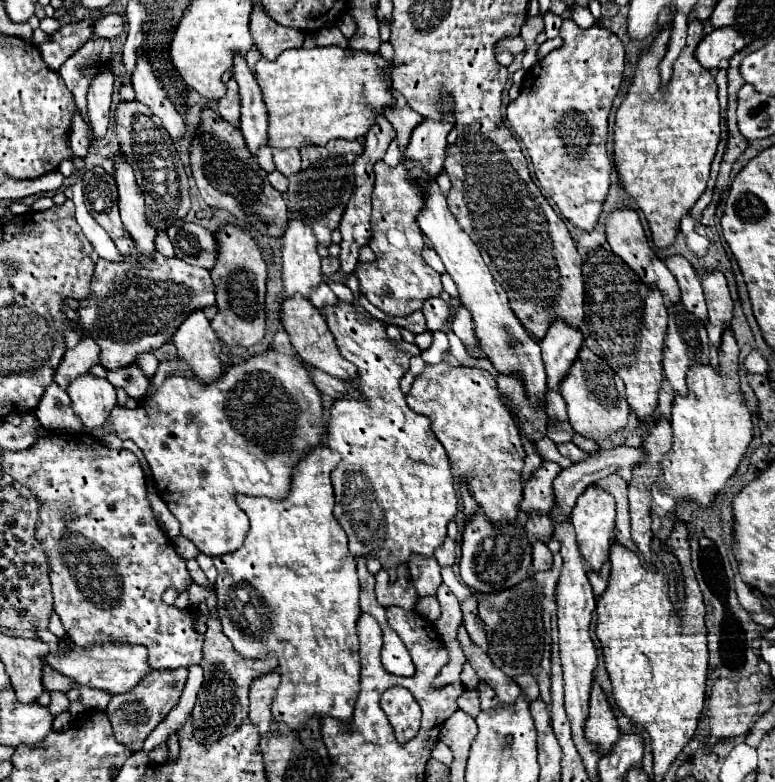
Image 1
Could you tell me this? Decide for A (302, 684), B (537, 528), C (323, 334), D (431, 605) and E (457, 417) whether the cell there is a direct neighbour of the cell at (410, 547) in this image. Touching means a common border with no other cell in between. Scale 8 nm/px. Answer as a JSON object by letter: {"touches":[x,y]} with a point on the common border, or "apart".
{"A":{"touches":[334,500]},"B":"apart","C":{"touches":[337,349]},"D":"apart","E":{"touches":[433,434]}}

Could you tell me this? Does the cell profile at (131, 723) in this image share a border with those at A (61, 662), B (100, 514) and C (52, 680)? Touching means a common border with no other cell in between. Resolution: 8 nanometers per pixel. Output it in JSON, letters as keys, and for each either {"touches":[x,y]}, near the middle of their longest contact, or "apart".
{"A":{"touches":[134,686]},"B":{"touches":[171,669]},"C":"apart"}

